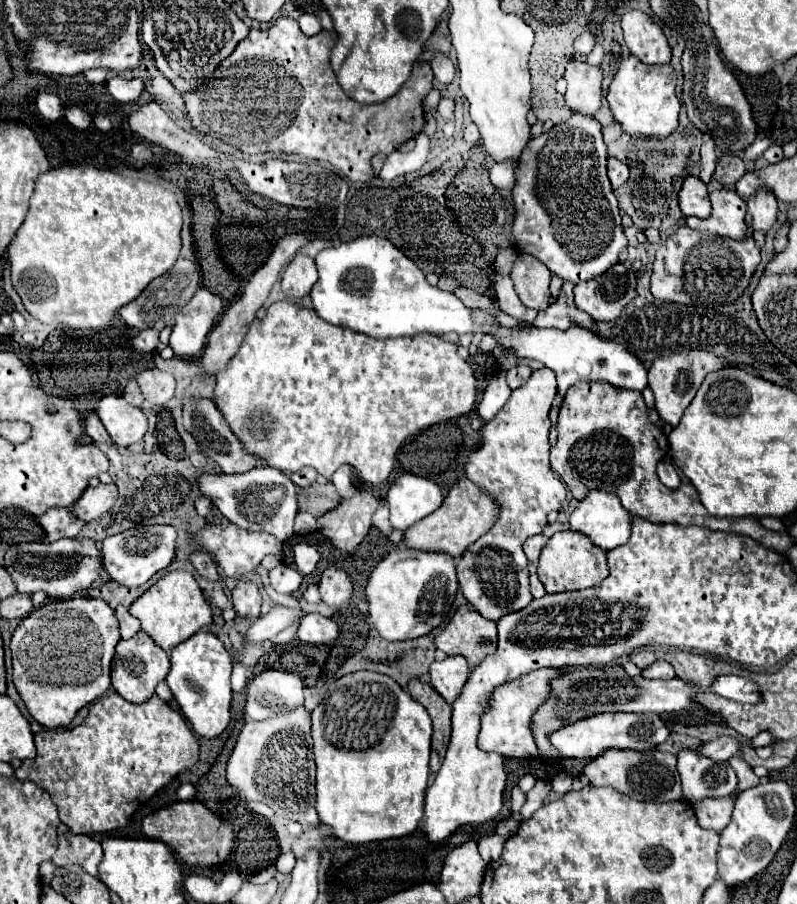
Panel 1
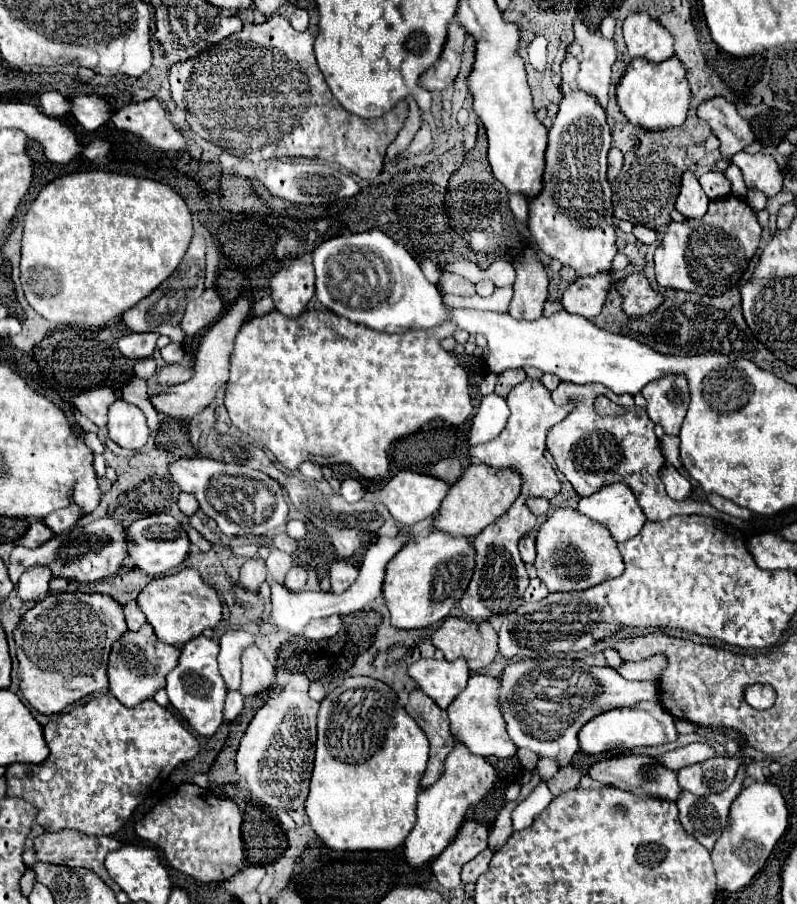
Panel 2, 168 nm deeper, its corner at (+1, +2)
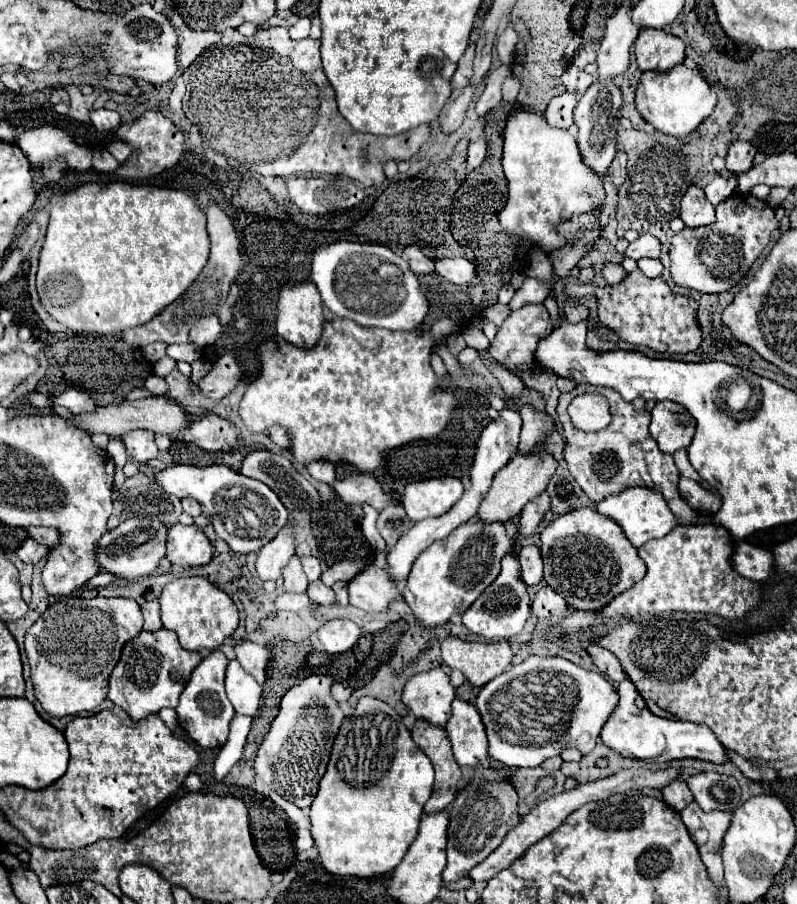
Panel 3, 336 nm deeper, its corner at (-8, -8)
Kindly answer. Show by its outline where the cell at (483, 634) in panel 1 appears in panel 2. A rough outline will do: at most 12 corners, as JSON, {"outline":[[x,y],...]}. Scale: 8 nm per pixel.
{"outline":[[448,617],[432,643],[448,661],[472,671],[496,657],[498,633],[488,621]]}

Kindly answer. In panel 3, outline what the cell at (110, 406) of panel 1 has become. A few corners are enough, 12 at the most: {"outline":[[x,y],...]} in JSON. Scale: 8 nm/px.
{"outline":[[153,431],[123,437],[129,457],[147,463],[157,457]]}

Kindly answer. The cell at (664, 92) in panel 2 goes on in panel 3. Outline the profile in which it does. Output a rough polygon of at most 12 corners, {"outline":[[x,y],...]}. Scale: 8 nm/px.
{"outline":[[683,63],[643,73],[635,107],[657,131],[693,133],[717,93]]}

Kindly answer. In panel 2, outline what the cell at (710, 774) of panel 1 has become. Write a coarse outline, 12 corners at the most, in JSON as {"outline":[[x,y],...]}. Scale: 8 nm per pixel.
{"outline":[[712,757],[678,771],[694,795],[722,793],[740,759]]}

